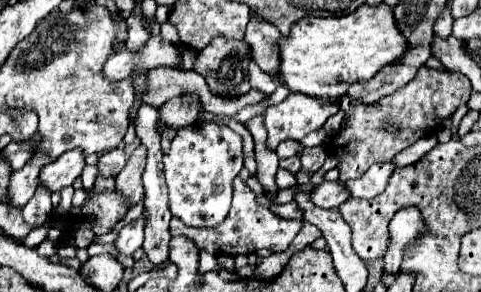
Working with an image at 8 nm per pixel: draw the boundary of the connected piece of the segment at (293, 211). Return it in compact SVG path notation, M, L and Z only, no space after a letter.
M293 200L293 201L286 203L286 204L272 205L270 207L270 209L274 214L276 214L276 215L278 215L278 216L280 216L284 219L302 219L303 218L303 212L302 212L302 210L300 210L297 203L296 203L296 205L287 205L287 204L290 204L290 203L296 203L296 202Z

